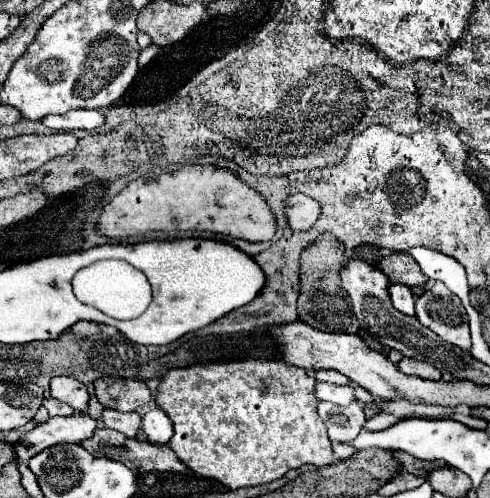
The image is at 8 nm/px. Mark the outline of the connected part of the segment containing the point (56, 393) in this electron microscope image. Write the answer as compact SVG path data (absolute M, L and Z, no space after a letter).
M53 377L51 379L51 397L61 403L71 405L75 411L85 411L89 405L87 387L73 377Z

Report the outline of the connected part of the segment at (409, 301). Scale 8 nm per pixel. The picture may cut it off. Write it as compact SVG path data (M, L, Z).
M391 285L389 293L391 293L391 301L393 301L393 305L395 305L397 311L401 311L405 315L413 315L415 313L415 297L413 297L413 293L411 293L409 287Z

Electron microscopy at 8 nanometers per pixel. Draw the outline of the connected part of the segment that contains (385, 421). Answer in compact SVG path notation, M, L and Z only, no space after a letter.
M377 413L377 415L373 415L371 419L367 419L367 423L365 423L365 429L369 429L369 431L379 431L379 429L387 429L387 427L391 427L393 423L397 423L399 419L397 417L393 417L393 415L387 415L387 413Z

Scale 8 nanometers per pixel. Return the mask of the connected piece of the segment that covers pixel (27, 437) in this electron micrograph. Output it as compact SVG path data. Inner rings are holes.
M71 415L71 417L51 417L45 423L39 423L35 429L27 431L21 441L13 445L15 459L29 461L39 451L53 447L57 443L81 443L93 435L99 427L89 415Z

